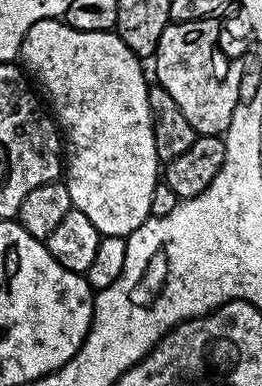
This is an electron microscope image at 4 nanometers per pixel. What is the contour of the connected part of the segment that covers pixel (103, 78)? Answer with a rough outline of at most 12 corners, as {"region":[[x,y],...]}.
{"region":[[44,19],[63,182],[102,236],[150,218],[150,84],[113,31]]}

